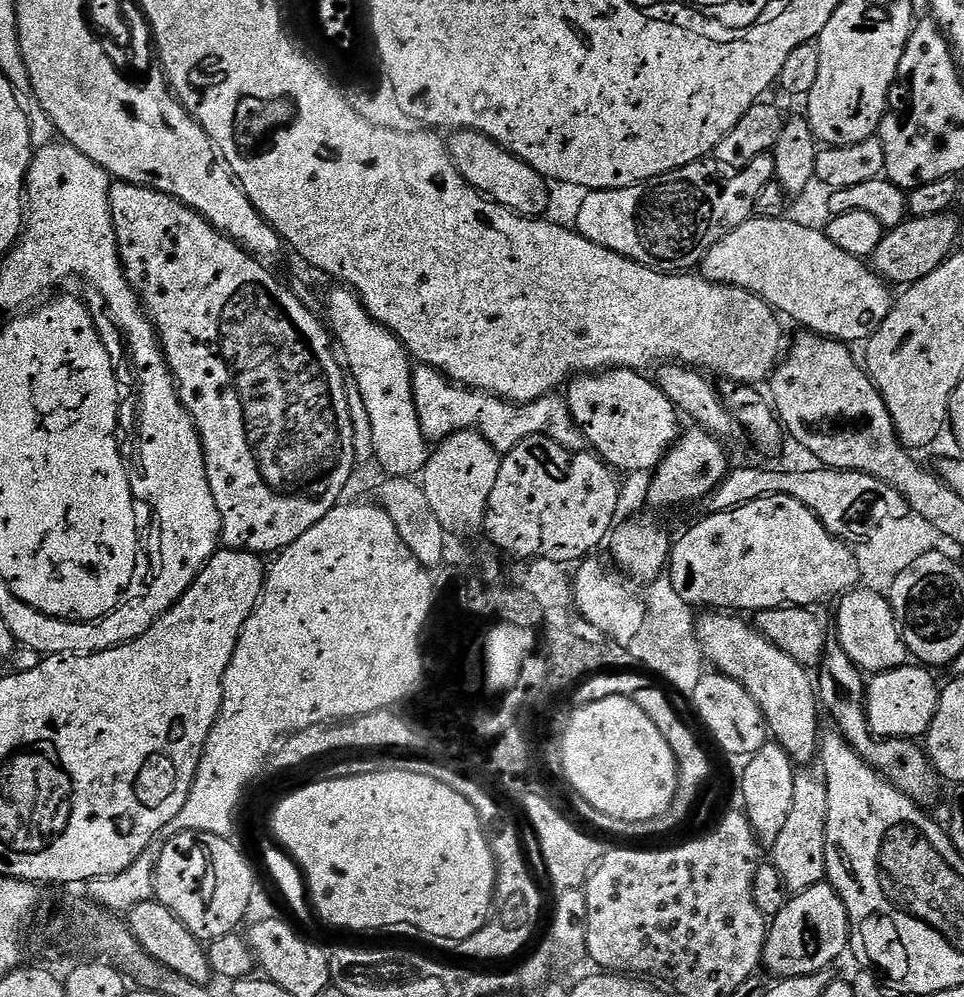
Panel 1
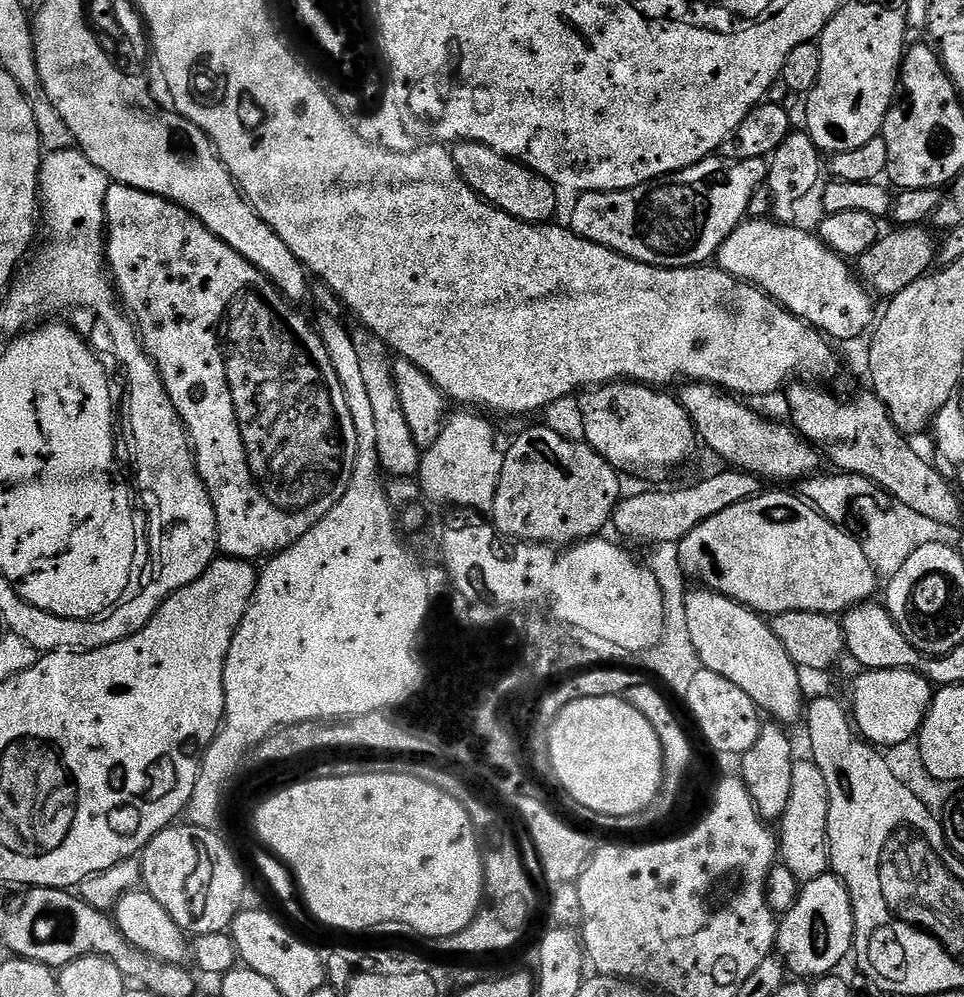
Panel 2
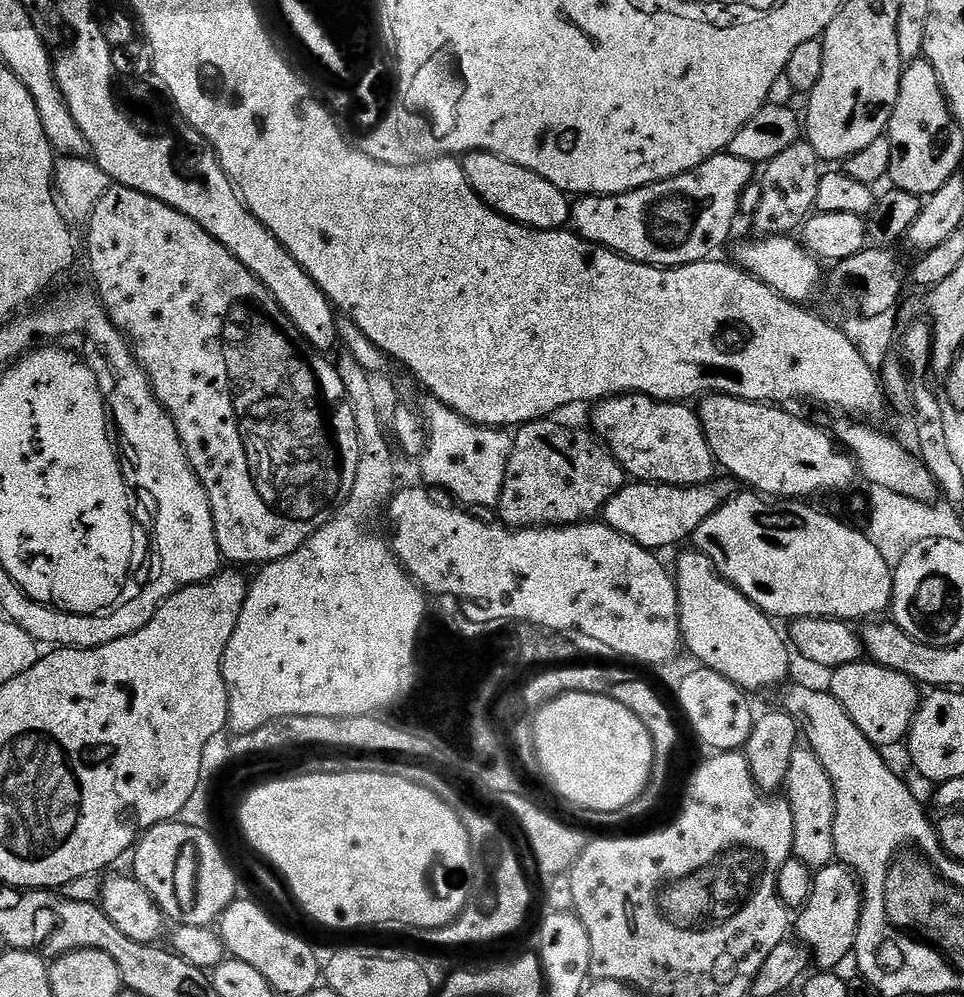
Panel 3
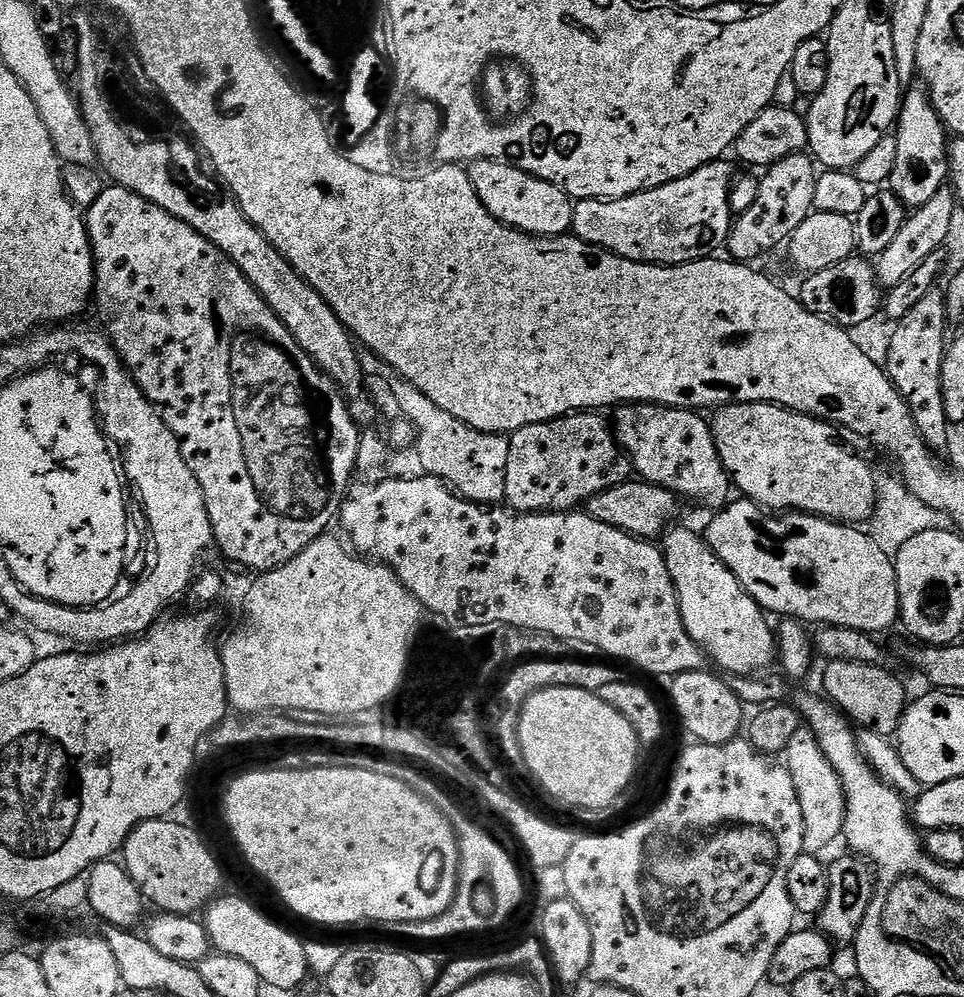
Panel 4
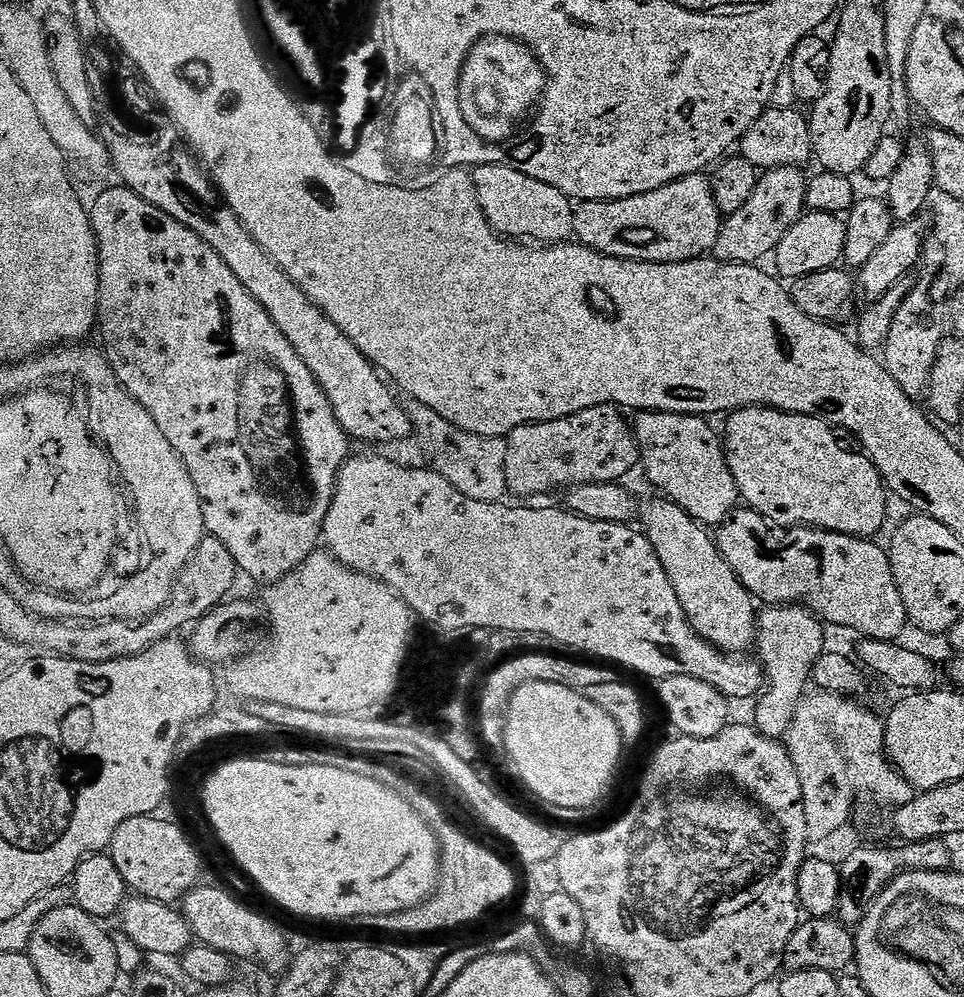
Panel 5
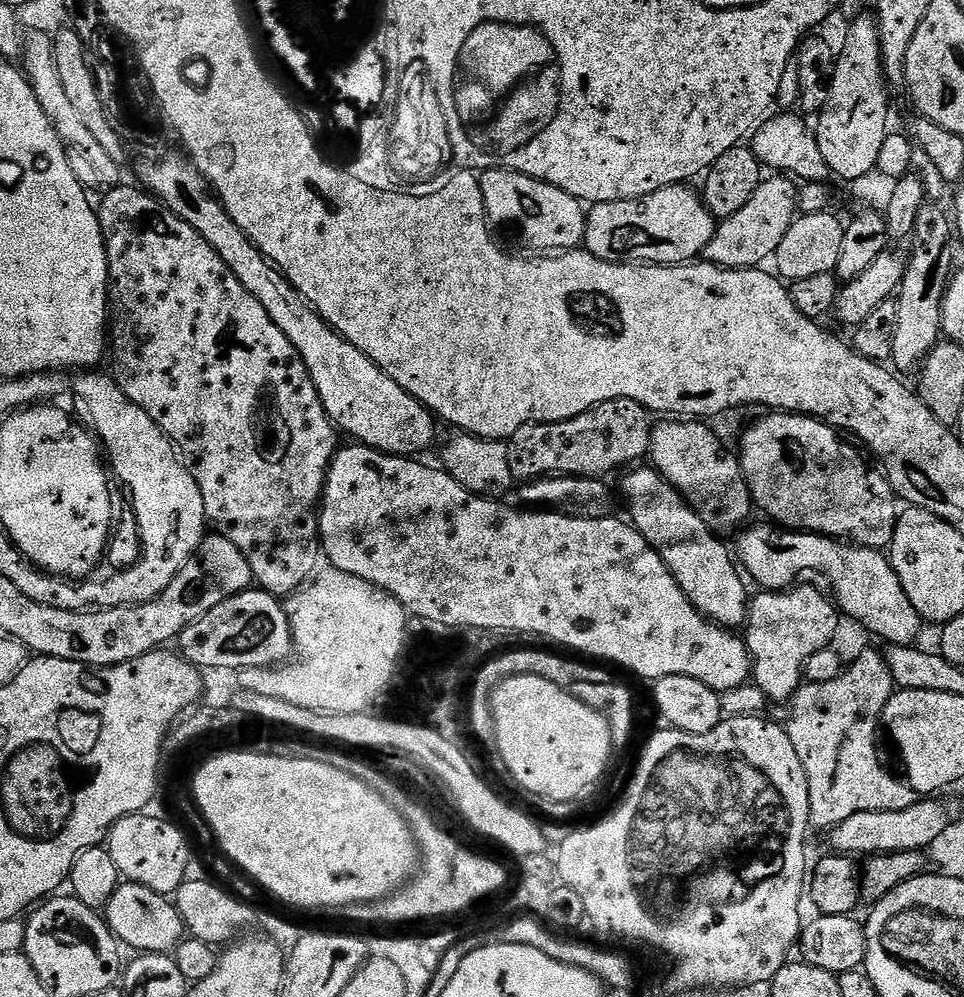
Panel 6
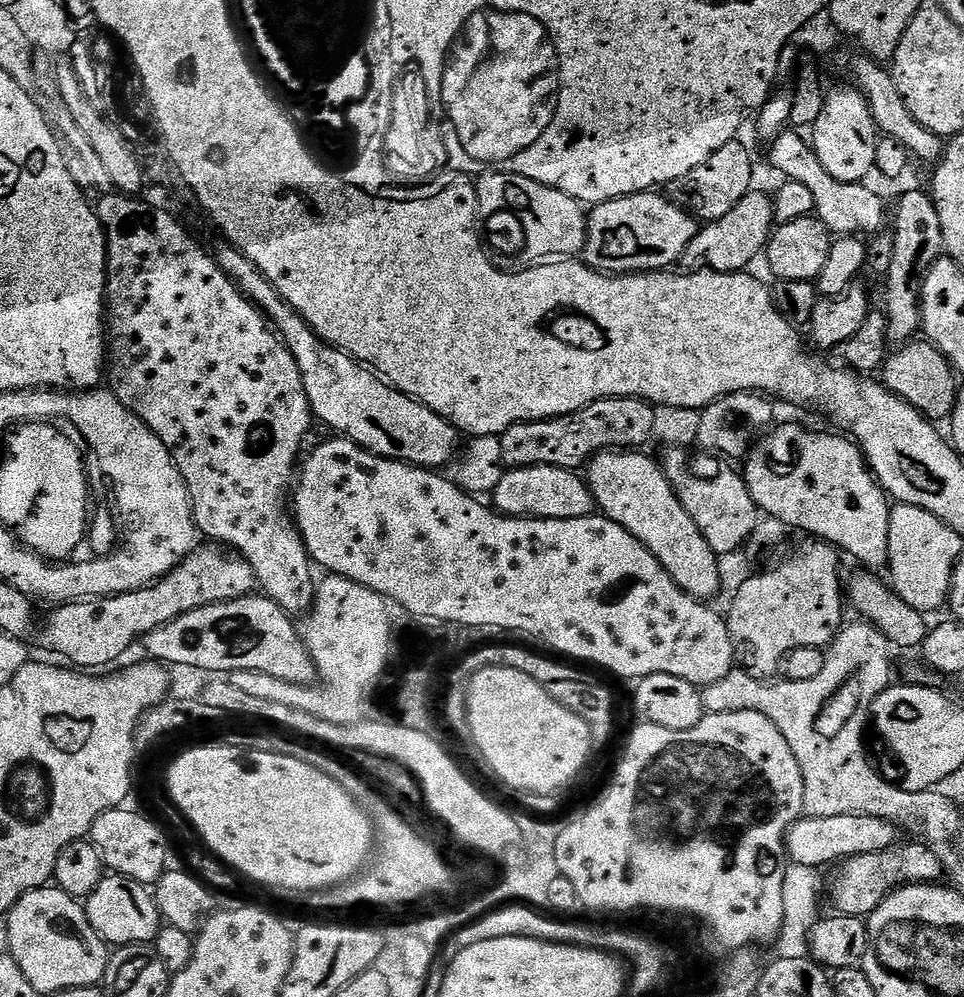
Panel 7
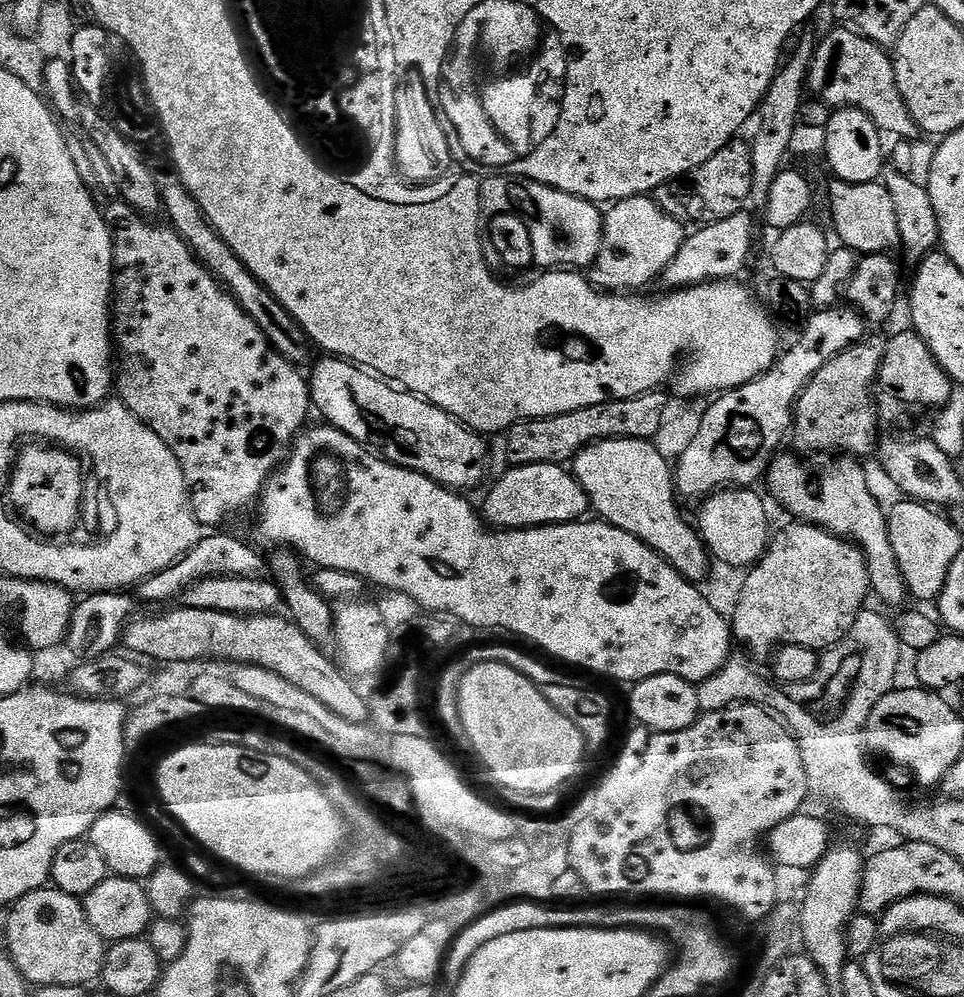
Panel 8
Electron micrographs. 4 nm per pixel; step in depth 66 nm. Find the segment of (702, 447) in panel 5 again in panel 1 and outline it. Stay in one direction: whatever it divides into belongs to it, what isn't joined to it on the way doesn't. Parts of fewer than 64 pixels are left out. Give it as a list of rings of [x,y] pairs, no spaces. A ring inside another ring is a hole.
[[[610,368],[595,374],[574,376],[566,385],[569,413],[573,422],[580,428],[581,434],[584,435],[587,447],[609,468],[620,474],[623,472],[651,473],[662,462],[662,458],[676,443],[682,431],[681,417],[676,407],[670,402],[670,398],[666,398],[666,394],[655,379],[648,377],[647,380],[644,376],[647,375],[635,368]]]

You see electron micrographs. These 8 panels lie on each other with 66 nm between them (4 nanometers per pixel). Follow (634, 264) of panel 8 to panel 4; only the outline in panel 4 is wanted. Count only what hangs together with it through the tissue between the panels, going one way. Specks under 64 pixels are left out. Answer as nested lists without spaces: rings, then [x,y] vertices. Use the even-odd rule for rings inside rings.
[[[724,158],[715,160],[698,170],[694,170],[694,174],[686,174],[686,178],[678,178],[666,186],[651,188],[650,190],[639,192],[626,198],[618,198],[617,200],[577,200],[572,205],[571,231],[574,233],[576,239],[583,240],[585,244],[594,244],[597,248],[604,248],[607,252],[612,252],[615,256],[621,256],[627,260],[640,260],[643,264],[671,266],[673,264],[689,264],[695,260],[709,259],[713,254],[719,253],[716,252],[719,248],[721,251],[727,245],[728,233],[732,231],[734,223],[734,213],[731,208],[731,190],[734,183],[734,175],[732,176],[732,168],[726,161],[727,159]]]

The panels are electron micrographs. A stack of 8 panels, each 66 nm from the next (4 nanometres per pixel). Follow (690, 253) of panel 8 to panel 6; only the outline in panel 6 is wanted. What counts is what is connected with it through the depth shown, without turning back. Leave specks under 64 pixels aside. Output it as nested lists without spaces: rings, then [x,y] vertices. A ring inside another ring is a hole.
[[[787,175],[769,176],[772,176],[769,180],[761,179],[749,201],[736,214],[717,223],[716,232],[702,253],[707,263],[717,264],[719,268],[754,268],[763,265],[763,260],[771,261],[775,257],[786,230],[790,230],[798,215],[798,188]]]

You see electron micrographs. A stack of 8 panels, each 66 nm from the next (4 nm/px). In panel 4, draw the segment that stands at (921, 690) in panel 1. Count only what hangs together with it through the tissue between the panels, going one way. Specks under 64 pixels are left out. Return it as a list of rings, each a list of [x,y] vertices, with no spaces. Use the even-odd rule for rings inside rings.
[[[834,660],[824,672],[823,695],[831,700],[853,725],[869,728],[876,738],[895,737],[904,717],[904,709],[910,703],[910,696],[904,693],[904,684],[892,672],[880,664],[863,664]]]

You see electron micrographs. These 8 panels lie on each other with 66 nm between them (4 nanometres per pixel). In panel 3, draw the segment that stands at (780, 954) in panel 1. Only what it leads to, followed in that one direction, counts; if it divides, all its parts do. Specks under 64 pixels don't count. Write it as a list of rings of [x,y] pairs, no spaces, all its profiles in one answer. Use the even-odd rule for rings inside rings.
[[[833,862],[819,869],[812,881],[812,893],[804,907],[799,909],[797,918],[794,920],[794,932],[797,932],[799,943],[810,953],[815,967],[820,970],[836,970],[841,966],[844,959],[853,955],[856,947],[856,935],[860,929],[860,908],[864,905],[864,893],[860,881],[856,879],[855,872],[844,864]]]

